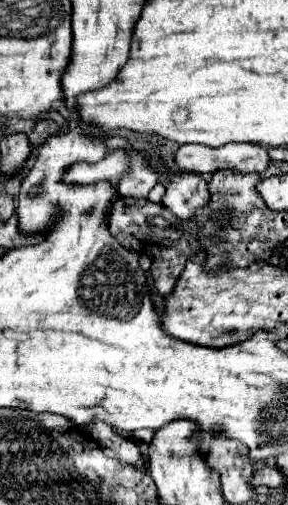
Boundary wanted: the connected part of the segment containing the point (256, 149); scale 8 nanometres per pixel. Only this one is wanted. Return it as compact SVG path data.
M227 143L217 149L205 145L181 145L175 153L181 173L215 173L217 169L265 171L271 163L267 149L253 143Z

